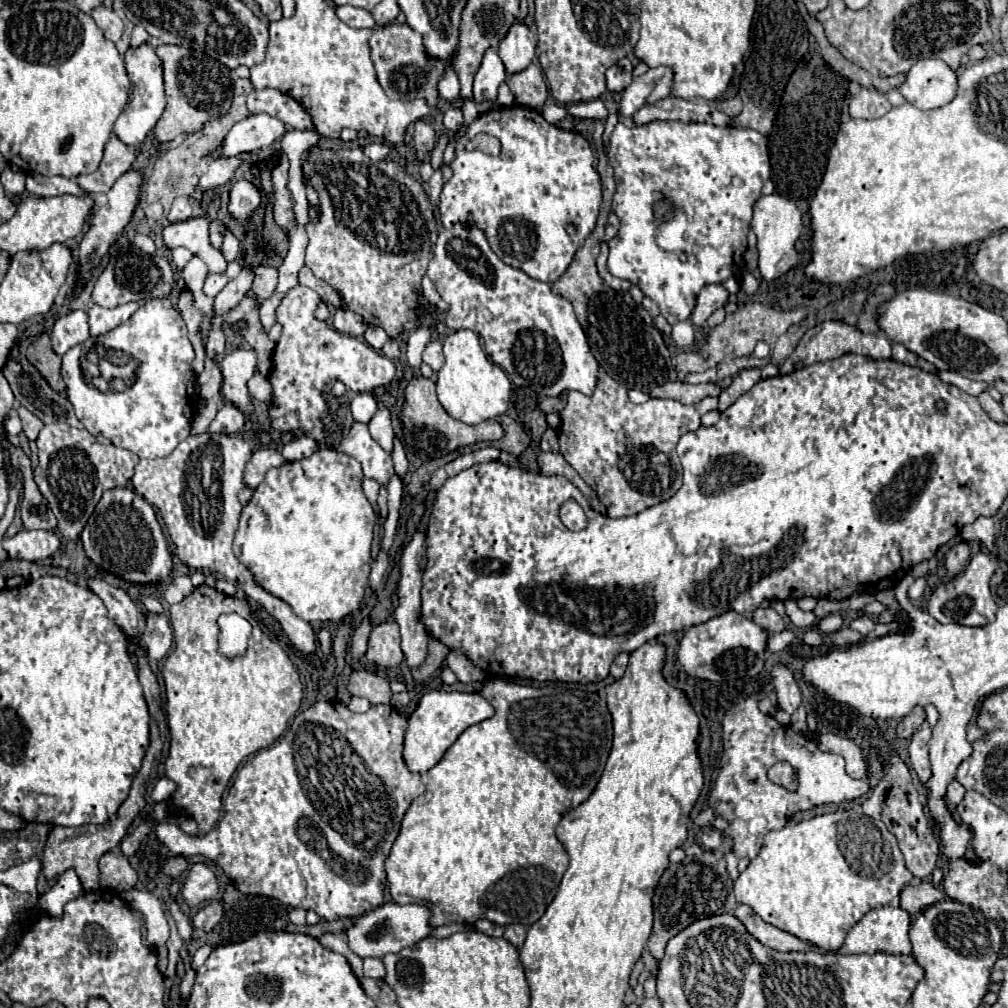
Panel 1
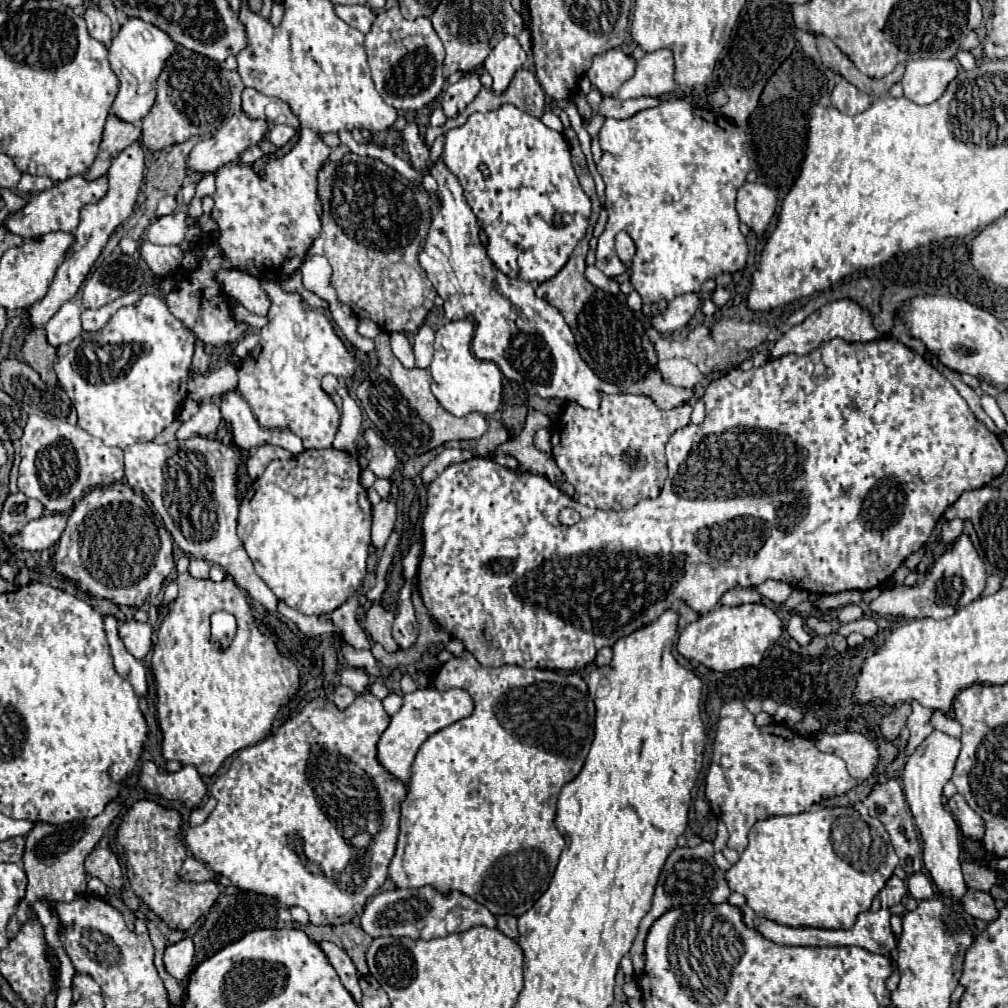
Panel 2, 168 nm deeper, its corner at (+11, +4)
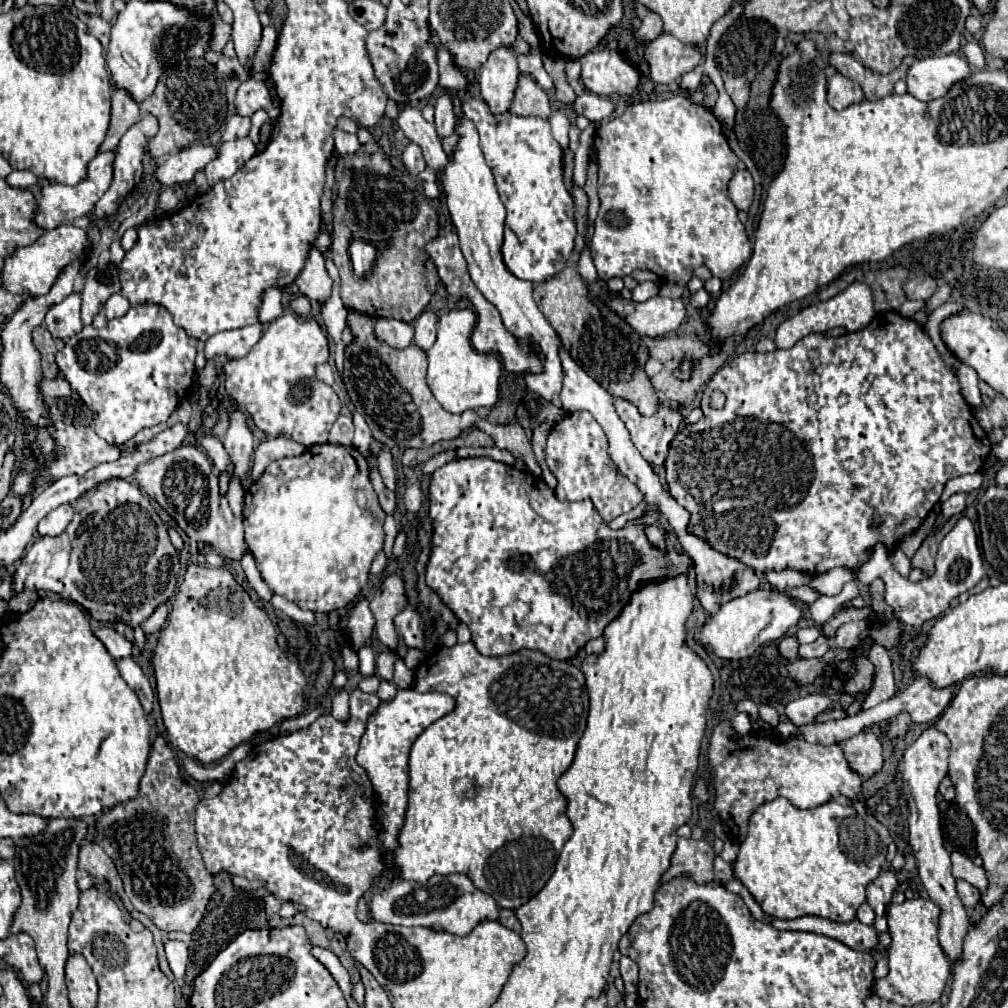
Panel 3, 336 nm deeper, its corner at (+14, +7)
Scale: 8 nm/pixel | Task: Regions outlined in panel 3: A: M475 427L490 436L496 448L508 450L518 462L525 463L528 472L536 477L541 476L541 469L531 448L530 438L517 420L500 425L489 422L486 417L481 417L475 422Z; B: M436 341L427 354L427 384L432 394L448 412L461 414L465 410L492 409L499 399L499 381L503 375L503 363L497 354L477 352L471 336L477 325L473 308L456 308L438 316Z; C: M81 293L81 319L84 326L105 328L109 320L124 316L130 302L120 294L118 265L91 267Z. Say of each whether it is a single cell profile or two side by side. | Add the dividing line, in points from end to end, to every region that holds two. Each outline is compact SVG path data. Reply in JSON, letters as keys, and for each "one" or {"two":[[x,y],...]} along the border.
{"A":"one","B":"one","C":{"two":[[119,293],[114,293],[105,302],[93,318],[92,324]]}}

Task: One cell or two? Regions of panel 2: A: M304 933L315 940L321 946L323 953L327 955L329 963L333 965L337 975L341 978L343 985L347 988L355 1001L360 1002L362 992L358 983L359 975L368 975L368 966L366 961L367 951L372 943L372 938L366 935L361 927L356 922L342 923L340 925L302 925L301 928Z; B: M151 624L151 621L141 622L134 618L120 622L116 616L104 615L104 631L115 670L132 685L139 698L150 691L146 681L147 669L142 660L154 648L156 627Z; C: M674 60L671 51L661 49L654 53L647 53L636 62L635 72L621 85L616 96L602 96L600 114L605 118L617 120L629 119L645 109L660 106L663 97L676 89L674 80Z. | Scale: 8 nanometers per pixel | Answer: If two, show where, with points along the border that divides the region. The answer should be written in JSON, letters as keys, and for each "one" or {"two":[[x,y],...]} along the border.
{"A":{"two":[[318,944],[325,939],[340,946],[348,954],[359,974]]},"B":{"two":[[120,622],[117,629],[124,646],[137,659],[141,660]]},"C":{"two":[[616,96],[623,100],[644,95],[662,98]]}}

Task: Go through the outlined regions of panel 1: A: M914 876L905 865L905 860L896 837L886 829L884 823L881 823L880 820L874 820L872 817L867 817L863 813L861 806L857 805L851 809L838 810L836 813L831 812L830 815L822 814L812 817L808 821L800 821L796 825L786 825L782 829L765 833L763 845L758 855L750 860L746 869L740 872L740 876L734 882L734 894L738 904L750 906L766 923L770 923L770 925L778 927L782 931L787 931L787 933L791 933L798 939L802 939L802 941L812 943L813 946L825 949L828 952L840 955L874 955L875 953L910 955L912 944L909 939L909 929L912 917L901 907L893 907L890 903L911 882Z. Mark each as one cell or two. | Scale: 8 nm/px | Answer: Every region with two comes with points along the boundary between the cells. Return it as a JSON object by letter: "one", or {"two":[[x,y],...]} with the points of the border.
{"A":{"two":[[889,904],[872,908],[847,933],[843,943],[833,951]]}}

